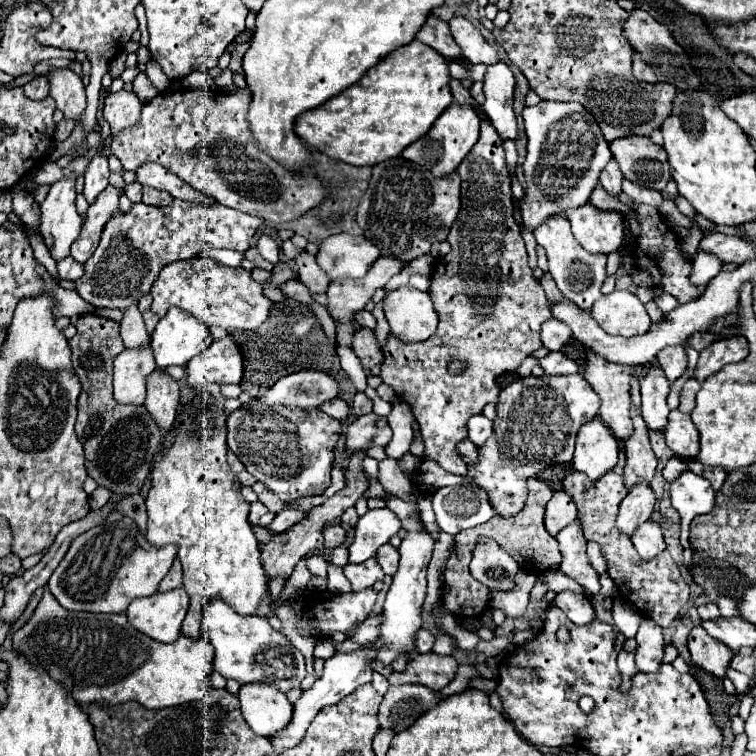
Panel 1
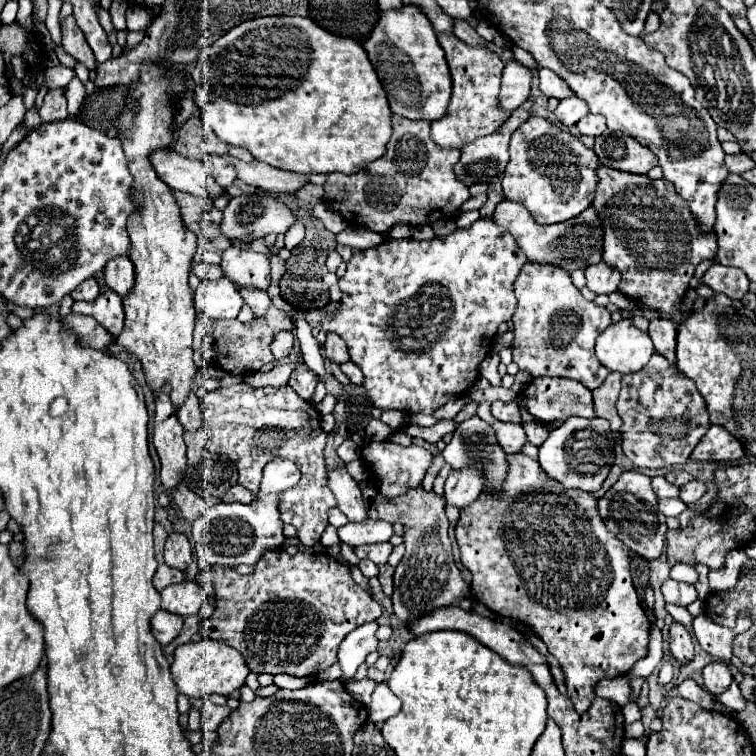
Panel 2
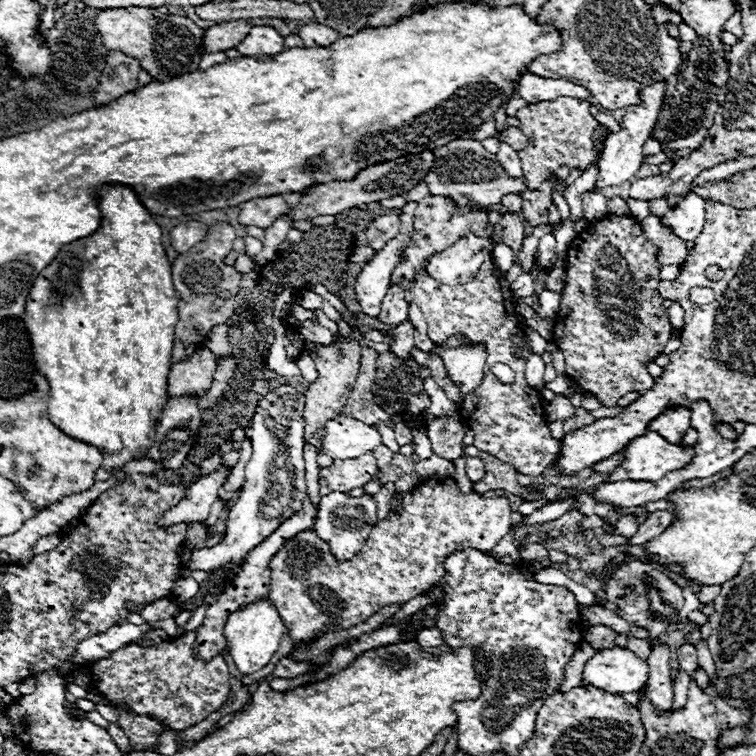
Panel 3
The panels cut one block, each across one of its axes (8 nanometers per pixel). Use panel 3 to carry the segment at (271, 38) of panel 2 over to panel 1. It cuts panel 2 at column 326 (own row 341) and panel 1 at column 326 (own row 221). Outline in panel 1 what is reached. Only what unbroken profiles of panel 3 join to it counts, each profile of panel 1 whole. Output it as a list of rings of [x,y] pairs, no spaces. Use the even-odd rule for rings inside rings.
[[[412,40],[410,44],[400,46],[398,50],[388,54],[384,62],[378,62],[362,76],[362,80],[352,84],[338,96],[326,100],[316,110],[300,114],[296,122],[296,134],[310,148],[324,152],[334,160],[342,160],[354,166],[374,166],[378,162],[384,162],[386,158],[398,156],[408,144],[420,140],[430,130],[434,120],[452,104],[450,80],[448,60],[430,46]]]

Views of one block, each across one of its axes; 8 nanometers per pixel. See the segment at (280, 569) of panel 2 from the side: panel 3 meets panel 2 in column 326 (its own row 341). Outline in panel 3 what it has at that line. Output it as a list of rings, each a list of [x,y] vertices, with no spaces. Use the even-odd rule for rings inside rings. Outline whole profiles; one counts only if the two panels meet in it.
[[[608,214],[578,234],[566,252],[566,278],[554,324],[554,342],[566,358],[566,374],[584,392],[594,394],[604,408],[614,408],[628,392],[644,392],[654,386],[646,364],[662,354],[662,348],[672,336],[668,310],[662,306],[664,298],[658,294],[660,264],[656,260],[656,246],[648,240],[636,240],[638,236],[642,236],[642,228],[634,218]]]

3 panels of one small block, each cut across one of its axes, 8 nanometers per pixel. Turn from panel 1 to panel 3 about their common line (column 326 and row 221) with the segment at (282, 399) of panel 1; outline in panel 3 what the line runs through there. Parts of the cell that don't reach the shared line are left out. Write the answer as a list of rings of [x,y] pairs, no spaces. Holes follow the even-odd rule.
[[[384,214],[378,216],[370,228],[366,230],[366,238],[368,238],[368,246],[374,250],[382,250],[386,246],[388,240],[392,240],[398,234],[400,228],[400,218],[396,214]]]

